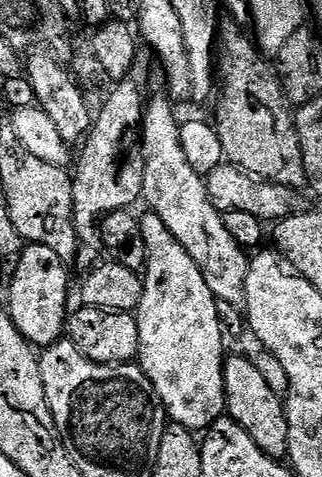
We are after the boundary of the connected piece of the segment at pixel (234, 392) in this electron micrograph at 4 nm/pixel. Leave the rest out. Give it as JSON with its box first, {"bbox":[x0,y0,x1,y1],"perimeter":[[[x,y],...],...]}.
{"bbox":[223,355,289,458],"perimeter":[[[228,355],[223,373],[227,395],[226,415],[234,419],[253,438],[253,442],[257,442],[264,454],[276,458],[286,457],[289,450],[289,422],[284,397],[273,394],[273,389],[265,382],[261,370],[257,370],[254,359]]]}

